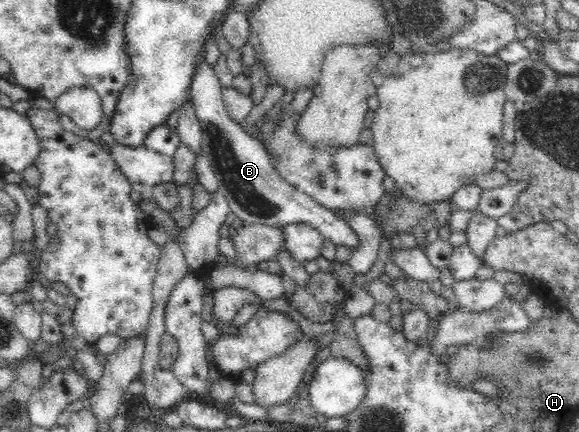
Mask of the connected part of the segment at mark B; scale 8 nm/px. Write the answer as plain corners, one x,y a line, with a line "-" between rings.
205,59
202,60
191,81
190,101
201,126
202,152
208,158
215,175
217,191
227,197
231,212
240,217
244,224
282,227
290,223
305,223
317,229
336,246
348,245
351,250
358,247
358,236
354,230
332,210
316,203
307,193
284,181
262,142
245,133
240,124
232,121
222,101
222,88
215,68

